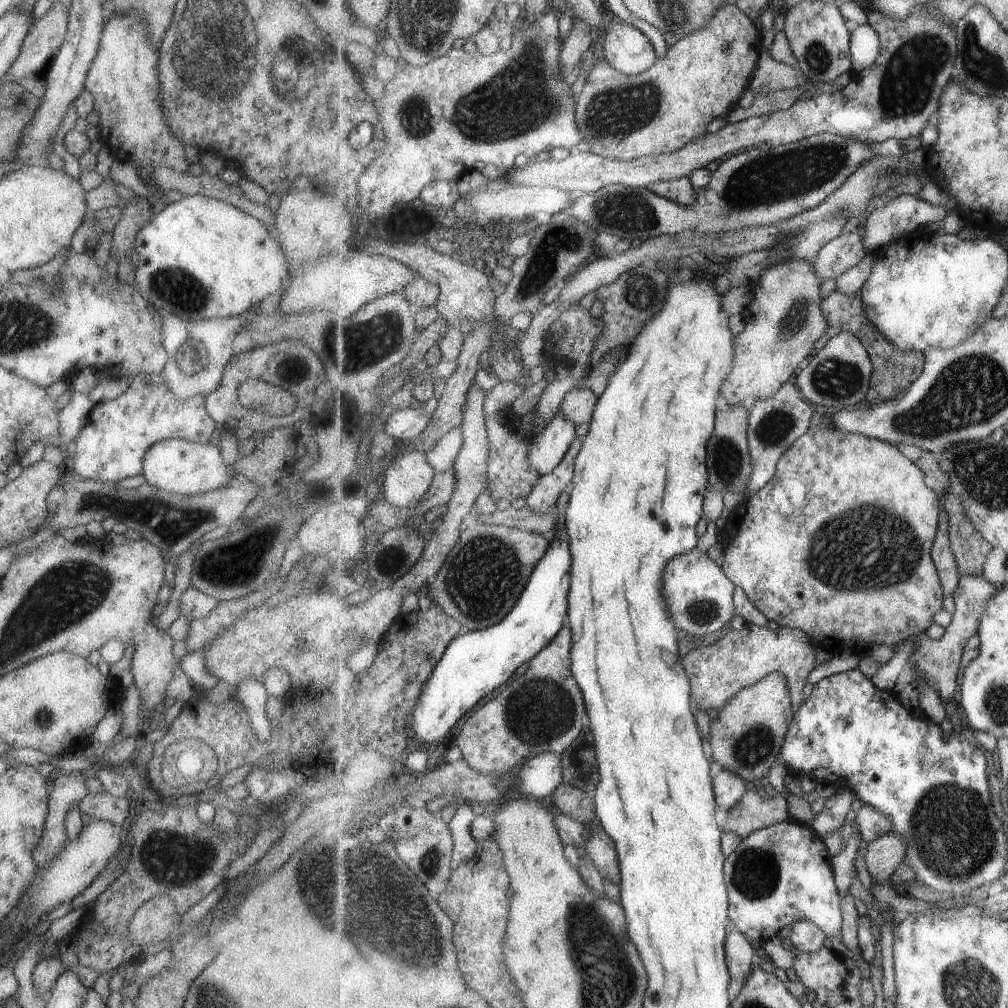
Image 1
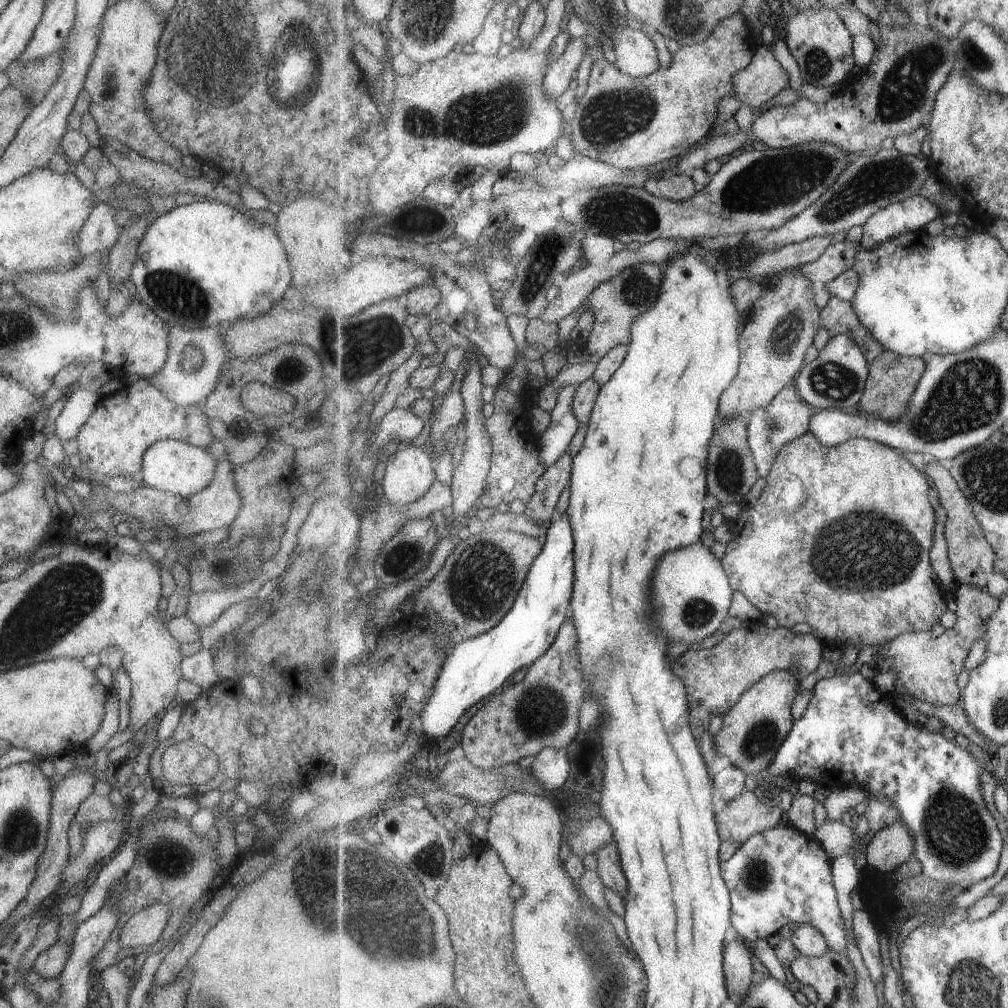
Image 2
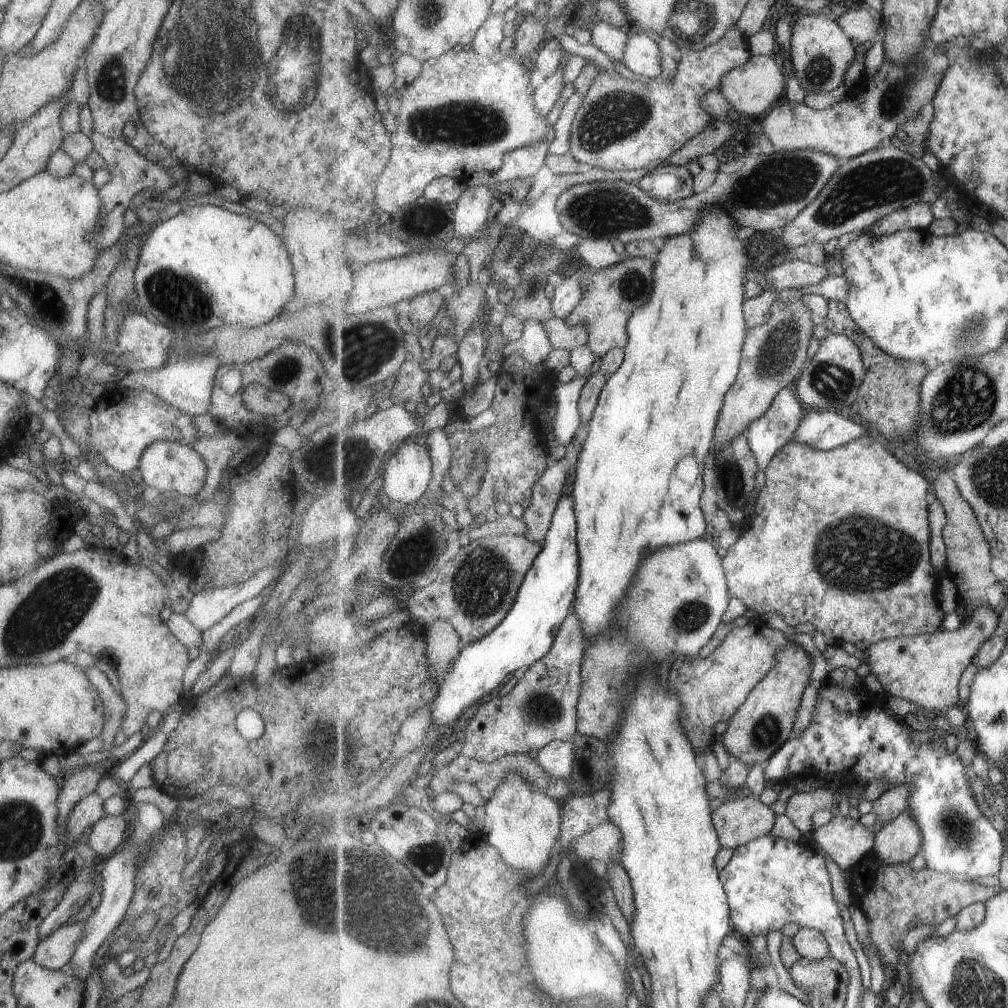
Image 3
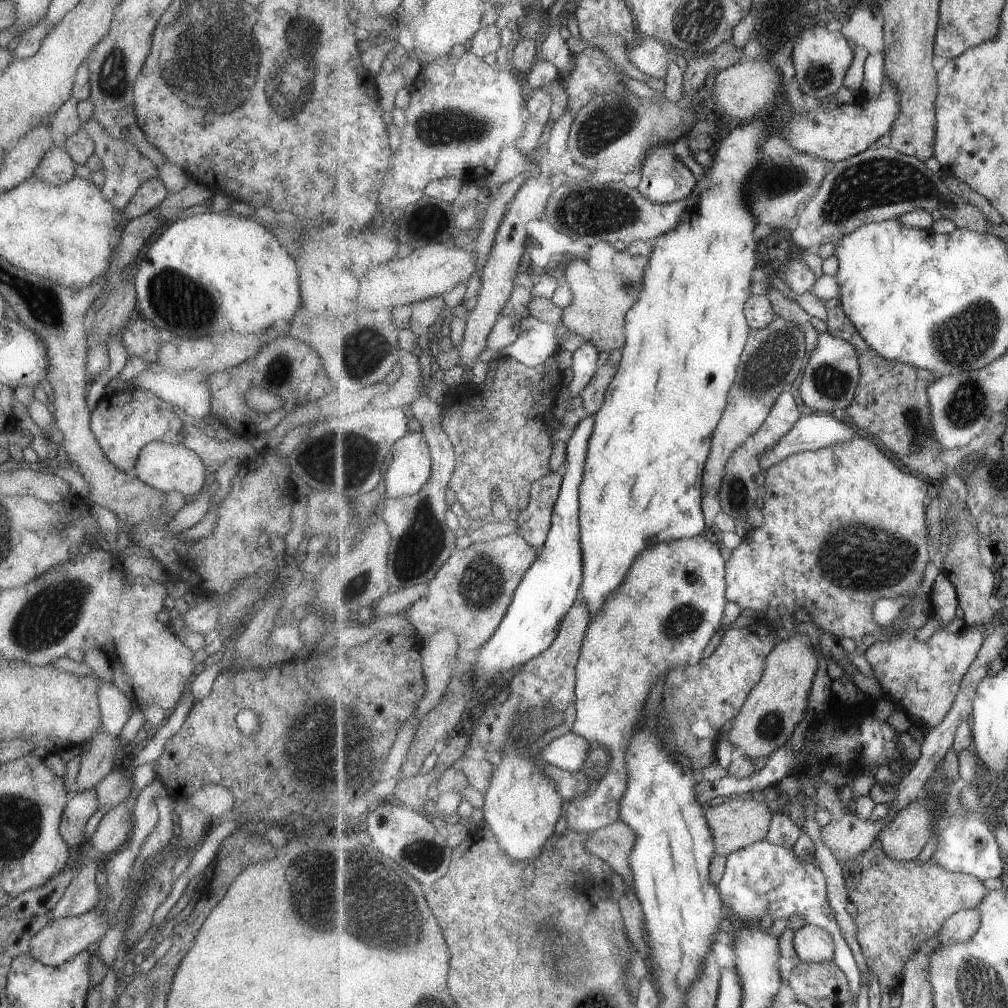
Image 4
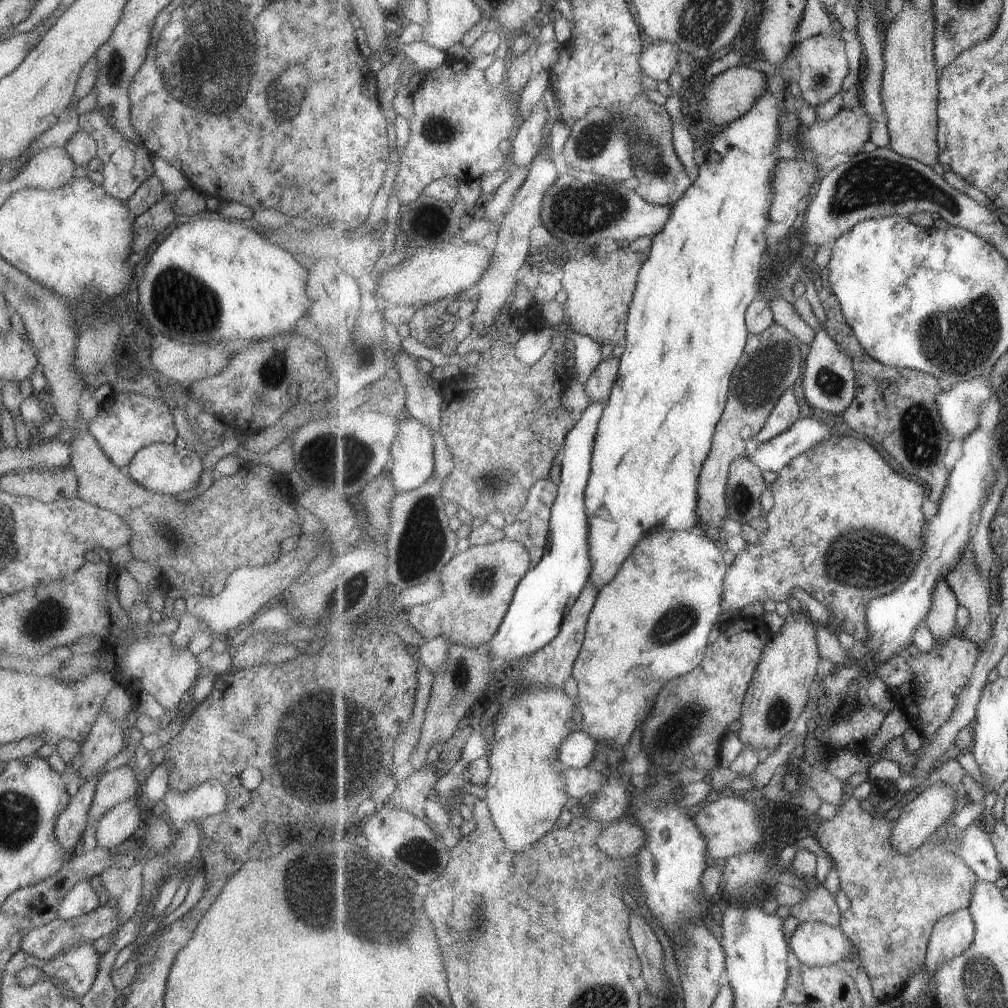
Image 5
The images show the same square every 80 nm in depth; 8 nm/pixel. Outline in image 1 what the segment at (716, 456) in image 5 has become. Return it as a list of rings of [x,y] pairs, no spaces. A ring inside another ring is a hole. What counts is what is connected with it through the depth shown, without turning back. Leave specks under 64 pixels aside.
[[[789,259],[770,266],[764,270],[761,278],[751,283],[751,290],[755,290],[753,303],[747,306],[747,313],[753,314],[755,323],[747,324],[747,329],[734,338],[735,362],[734,369],[722,386],[723,398],[729,406],[745,405],[775,396],[779,389],[789,380],[794,380],[803,360],[815,348],[815,342],[823,336],[825,328],[829,326],[823,312],[821,299],[821,277],[815,270],[814,262],[805,259]]]

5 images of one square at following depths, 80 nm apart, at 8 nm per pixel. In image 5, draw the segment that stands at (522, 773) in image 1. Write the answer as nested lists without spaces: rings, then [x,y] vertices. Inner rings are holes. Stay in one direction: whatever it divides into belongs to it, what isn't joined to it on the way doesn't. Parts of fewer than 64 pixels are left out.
[[[573,731],[560,746],[559,763],[563,768],[589,767],[595,758],[598,740],[587,731]]]

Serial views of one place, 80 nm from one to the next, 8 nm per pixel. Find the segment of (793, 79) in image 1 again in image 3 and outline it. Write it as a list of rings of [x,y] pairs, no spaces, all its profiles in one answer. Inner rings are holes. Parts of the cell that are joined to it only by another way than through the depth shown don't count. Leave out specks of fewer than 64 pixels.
[[[753,55],[747,64],[730,70],[722,80],[721,94],[735,112],[746,115],[754,122],[769,112],[773,102],[781,98],[785,90],[785,74],[777,60],[769,55]]]

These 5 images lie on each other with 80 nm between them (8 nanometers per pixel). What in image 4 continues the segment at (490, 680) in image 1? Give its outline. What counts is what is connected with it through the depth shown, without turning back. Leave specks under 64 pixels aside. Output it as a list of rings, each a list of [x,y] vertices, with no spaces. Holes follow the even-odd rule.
[[[588,415],[575,428],[567,443],[565,462],[567,472],[560,488],[560,495],[552,512],[552,525],[548,539],[541,549],[535,564],[526,572],[506,618],[495,634],[474,656],[470,683],[481,684],[491,680],[491,674],[507,674],[517,671],[526,662],[545,652],[559,636],[566,614],[580,599],[585,578],[582,549],[582,528],[579,524],[580,487],[586,474],[586,460],[590,450],[590,440],[594,434],[596,415]],[[485,678],[485,680],[479,680]]]

